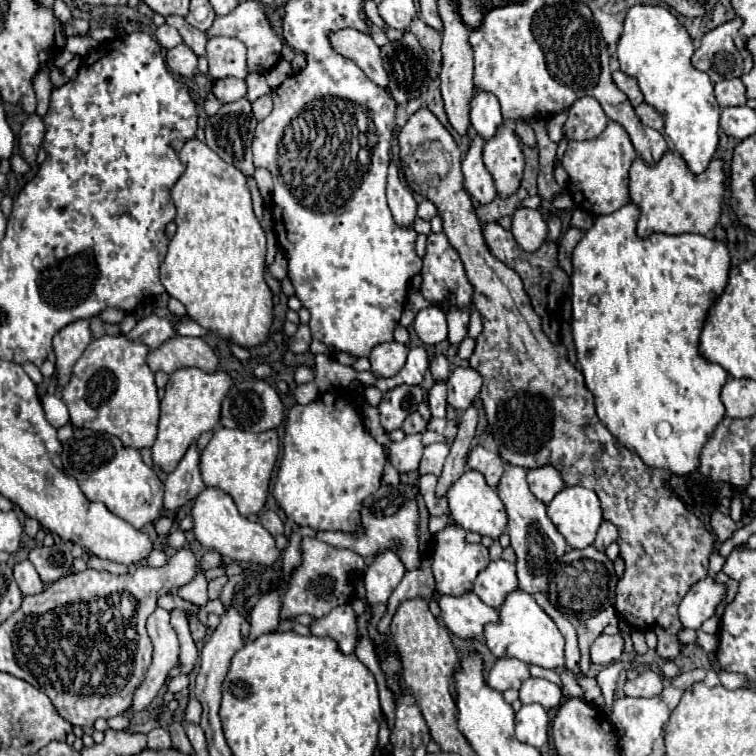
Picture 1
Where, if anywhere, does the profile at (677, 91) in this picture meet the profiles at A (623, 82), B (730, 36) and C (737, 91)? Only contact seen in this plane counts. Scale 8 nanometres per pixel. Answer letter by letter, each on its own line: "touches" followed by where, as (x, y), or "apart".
A: touches (636, 81)
B: touches (699, 69)
C: touches (714, 95)

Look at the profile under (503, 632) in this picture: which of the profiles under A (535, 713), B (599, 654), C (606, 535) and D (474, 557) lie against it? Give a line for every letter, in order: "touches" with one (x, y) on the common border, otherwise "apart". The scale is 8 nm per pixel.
A: apart
B: apart
C: apart
D: apart

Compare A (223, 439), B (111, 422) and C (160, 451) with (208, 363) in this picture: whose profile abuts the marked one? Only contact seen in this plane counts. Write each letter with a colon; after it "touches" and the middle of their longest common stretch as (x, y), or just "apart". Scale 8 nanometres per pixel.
A: apart
B: touches (148, 365)
C: touches (194, 367)

